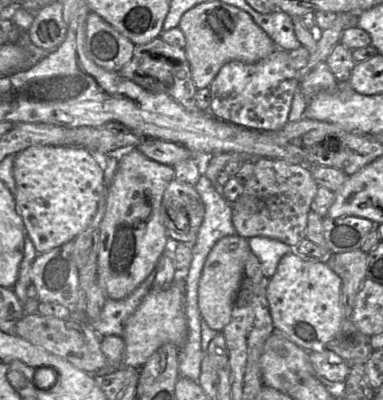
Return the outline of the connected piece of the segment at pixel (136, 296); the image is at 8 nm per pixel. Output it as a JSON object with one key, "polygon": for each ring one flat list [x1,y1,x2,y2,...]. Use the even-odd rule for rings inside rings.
{"polygon":[[156,268,127,297,119,300,106,299,100,317,88,322,100,337,118,335,123,338,127,319,135,312,143,298,151,290,155,276]]}

